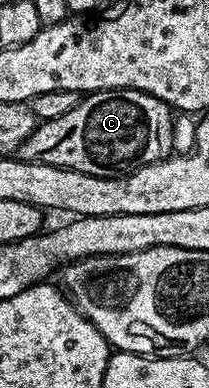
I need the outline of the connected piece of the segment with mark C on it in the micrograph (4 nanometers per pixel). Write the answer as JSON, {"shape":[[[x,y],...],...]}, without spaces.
{"shape":[[[100,89],[96,93],[87,93],[76,103],[76,107],[72,107],[72,111],[68,111],[65,115],[60,115],[60,119],[52,119],[51,121],[43,121],[32,131],[32,135],[28,135],[25,143],[18,148],[16,154],[17,160],[31,161],[32,163],[48,163],[52,167],[64,167],[72,171],[80,171],[84,175],[96,175],[97,177],[124,177],[128,173],[134,172],[135,169],[151,165],[162,160],[163,157],[171,156],[173,147],[173,131],[171,129],[172,110],[160,99],[156,99],[152,95],[148,95],[139,89]]]}

